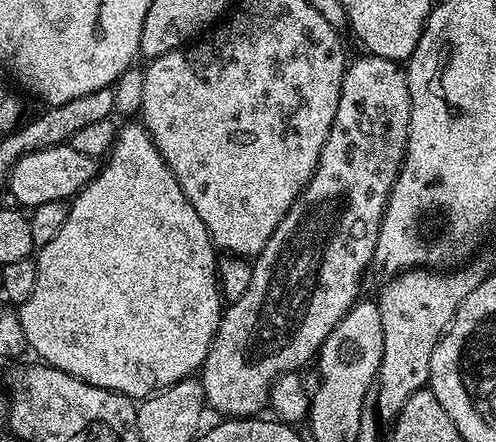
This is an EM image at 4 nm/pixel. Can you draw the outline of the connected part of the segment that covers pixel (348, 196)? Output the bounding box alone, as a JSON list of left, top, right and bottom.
[199,53,411,419]

